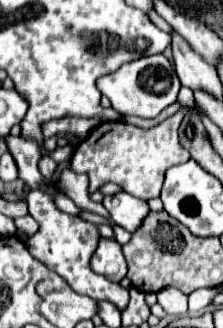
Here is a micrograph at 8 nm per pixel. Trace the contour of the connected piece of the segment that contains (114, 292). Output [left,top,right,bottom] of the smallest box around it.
[27,190,129,310]

